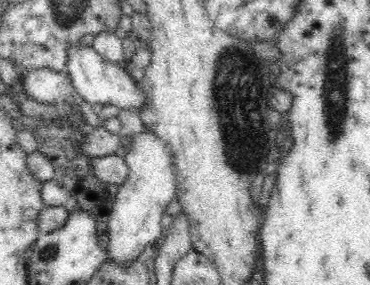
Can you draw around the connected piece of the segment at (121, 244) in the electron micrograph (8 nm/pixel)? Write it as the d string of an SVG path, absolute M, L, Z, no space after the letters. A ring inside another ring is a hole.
M146 127L139 134L132 133L126 140L124 163L127 167L126 181L118 186L115 202L108 220L109 241L107 256L120 265L126 265L137 258L142 249L153 244L164 232L162 215L169 203L178 200L178 176L174 171L174 158L166 143L154 131Z

